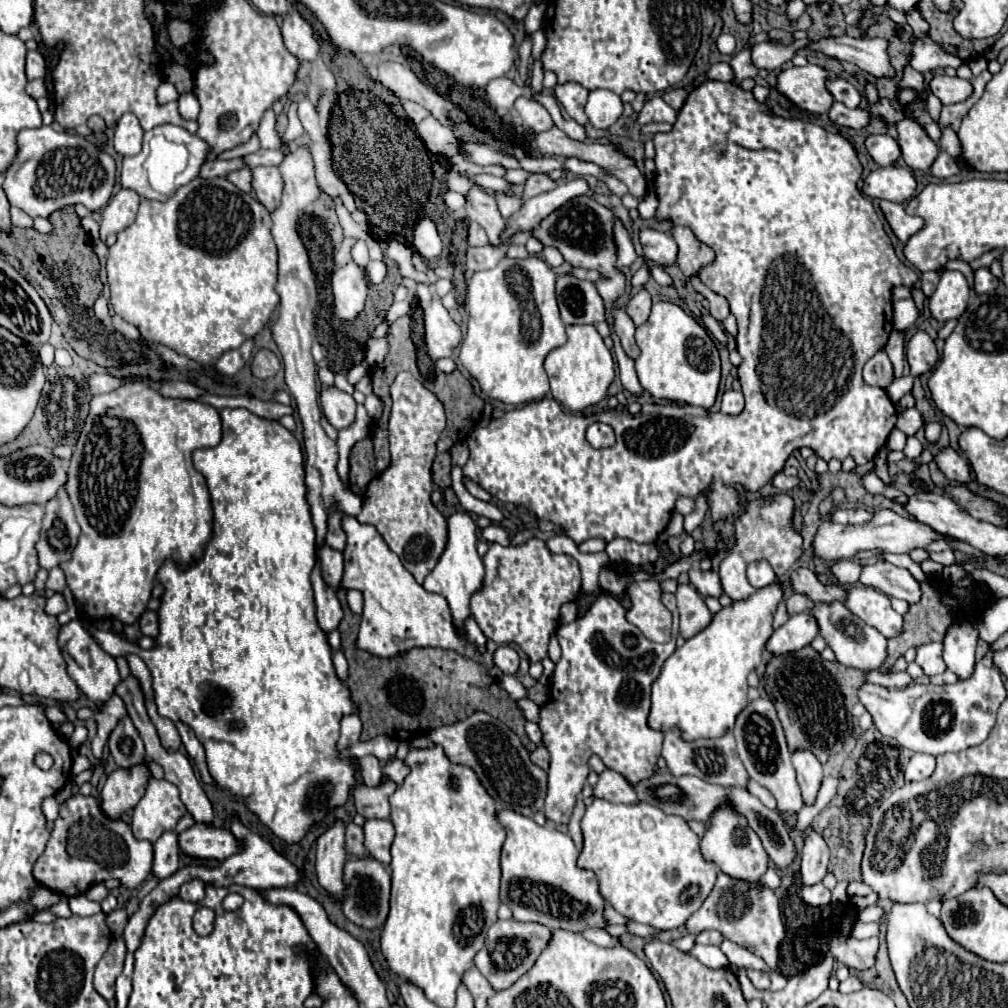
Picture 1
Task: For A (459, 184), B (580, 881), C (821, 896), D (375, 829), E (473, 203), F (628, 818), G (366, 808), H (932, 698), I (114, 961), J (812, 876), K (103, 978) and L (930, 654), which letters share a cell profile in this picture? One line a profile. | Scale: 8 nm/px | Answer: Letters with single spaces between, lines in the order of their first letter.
A
B
C
D
E
F
G
H
I K
J
L

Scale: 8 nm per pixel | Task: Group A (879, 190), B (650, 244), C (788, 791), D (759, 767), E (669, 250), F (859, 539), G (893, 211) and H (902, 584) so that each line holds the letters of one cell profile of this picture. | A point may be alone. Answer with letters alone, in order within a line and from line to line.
A
B E
C D
F
G
H

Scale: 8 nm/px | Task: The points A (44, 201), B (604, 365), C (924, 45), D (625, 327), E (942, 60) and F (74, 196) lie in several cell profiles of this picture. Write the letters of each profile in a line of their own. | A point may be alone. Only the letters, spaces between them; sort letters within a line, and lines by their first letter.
A F
B
C E
D

